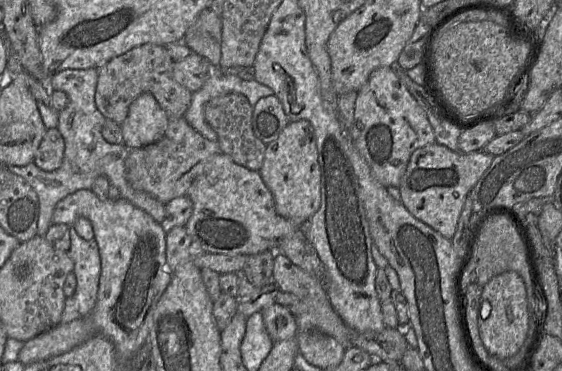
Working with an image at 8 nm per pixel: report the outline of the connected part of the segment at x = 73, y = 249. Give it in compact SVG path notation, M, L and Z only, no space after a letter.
M72 225L70 239L67 253L74 262L72 273L77 279L77 286L74 295L66 298L60 324L86 317L94 310L101 275L101 258L96 241L84 240Z

